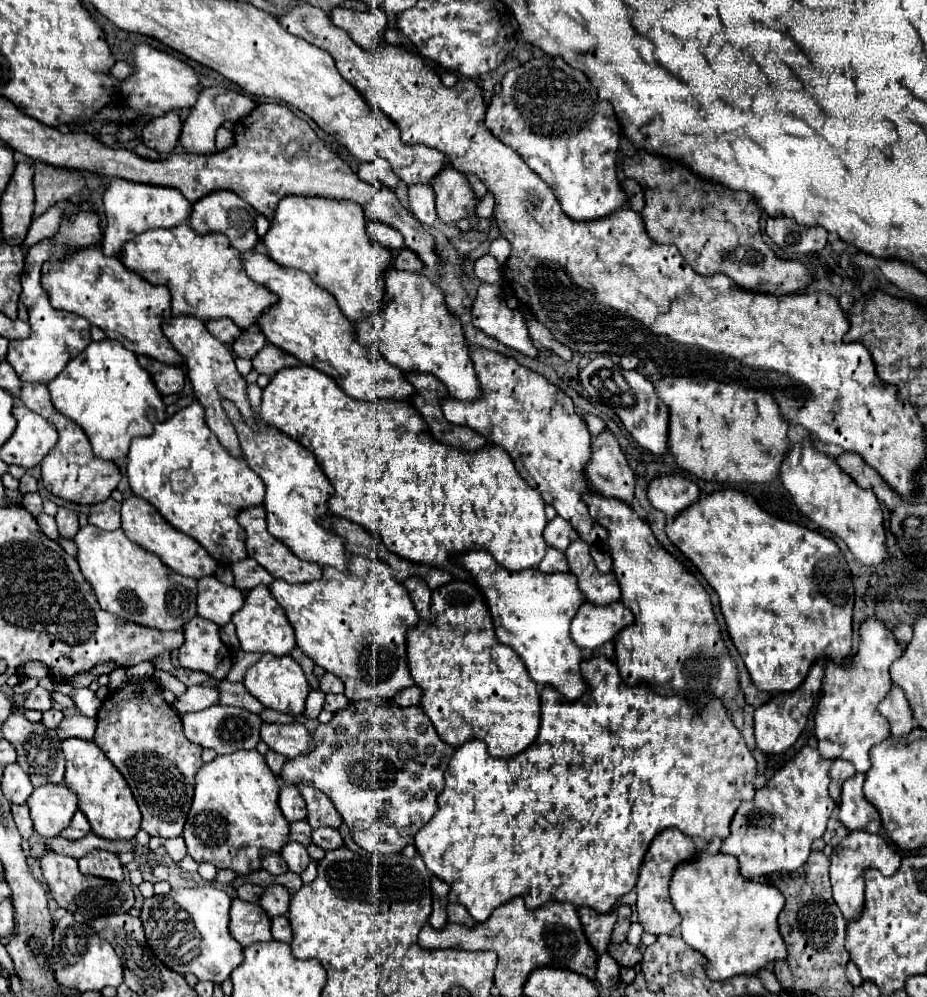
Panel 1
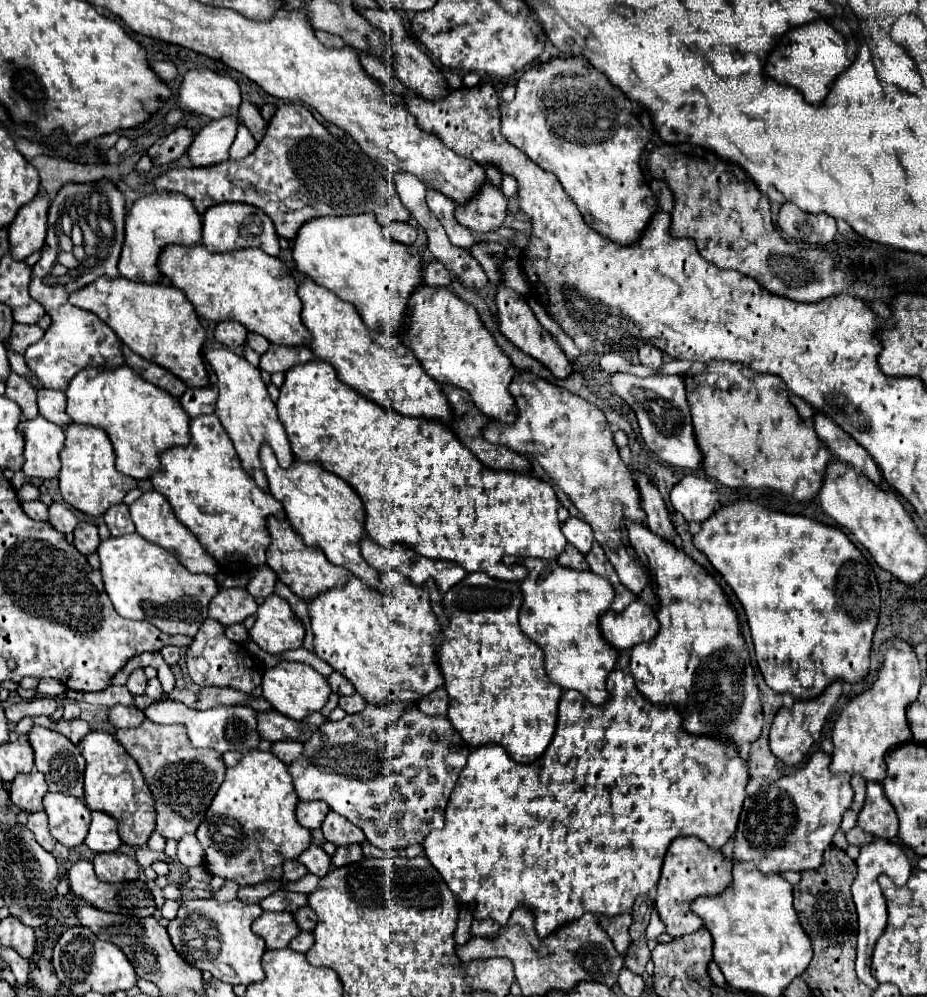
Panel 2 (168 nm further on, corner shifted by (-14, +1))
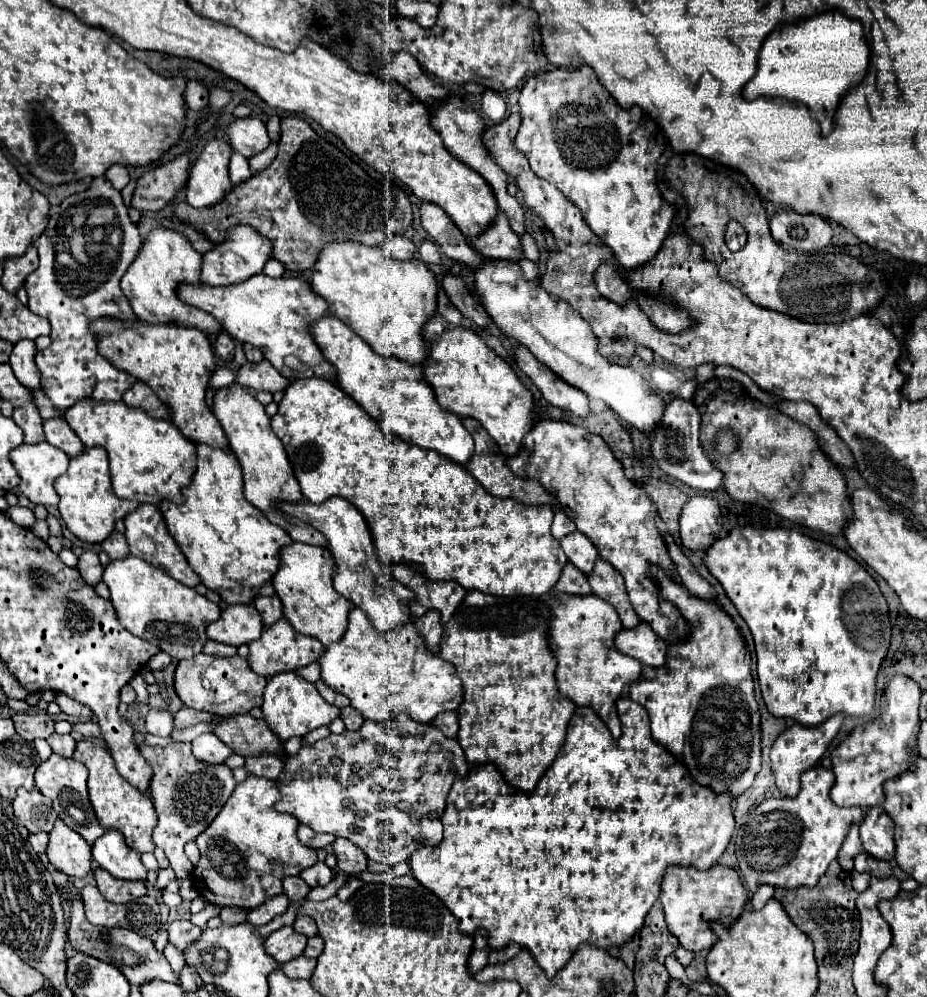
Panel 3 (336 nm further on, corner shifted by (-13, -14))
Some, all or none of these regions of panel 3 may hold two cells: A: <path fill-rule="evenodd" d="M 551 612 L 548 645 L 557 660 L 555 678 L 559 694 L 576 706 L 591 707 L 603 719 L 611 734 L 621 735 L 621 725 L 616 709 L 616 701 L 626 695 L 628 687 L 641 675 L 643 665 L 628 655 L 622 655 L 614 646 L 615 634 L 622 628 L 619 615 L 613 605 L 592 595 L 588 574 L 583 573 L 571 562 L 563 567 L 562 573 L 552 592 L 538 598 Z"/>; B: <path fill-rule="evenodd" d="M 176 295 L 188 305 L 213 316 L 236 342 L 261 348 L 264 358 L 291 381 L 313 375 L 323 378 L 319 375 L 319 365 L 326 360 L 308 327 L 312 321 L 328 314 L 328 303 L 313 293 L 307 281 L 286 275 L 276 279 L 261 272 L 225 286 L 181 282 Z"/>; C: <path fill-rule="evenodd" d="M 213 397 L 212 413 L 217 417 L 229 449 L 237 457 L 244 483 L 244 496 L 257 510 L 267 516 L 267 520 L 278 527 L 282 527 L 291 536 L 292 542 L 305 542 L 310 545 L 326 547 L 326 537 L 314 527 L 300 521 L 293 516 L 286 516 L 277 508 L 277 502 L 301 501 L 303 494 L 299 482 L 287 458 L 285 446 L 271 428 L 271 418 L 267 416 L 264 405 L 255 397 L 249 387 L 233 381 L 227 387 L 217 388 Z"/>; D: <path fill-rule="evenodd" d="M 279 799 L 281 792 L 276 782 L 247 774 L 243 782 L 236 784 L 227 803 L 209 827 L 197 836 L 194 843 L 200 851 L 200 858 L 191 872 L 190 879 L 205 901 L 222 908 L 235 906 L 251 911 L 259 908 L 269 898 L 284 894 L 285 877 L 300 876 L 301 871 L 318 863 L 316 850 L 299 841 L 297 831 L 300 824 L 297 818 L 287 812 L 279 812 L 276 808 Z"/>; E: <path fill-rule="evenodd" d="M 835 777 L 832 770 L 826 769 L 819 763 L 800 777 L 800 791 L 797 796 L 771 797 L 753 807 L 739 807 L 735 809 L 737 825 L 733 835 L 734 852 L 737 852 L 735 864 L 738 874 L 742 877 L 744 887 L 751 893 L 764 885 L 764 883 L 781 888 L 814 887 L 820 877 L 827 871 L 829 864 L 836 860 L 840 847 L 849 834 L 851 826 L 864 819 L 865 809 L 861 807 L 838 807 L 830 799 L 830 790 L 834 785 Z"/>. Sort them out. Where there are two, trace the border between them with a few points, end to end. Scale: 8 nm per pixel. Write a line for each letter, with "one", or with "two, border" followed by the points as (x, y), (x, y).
A: two, border (551, 592), (565, 592), (569, 594), (591, 593)
B: one
C: one
D: one
E: one

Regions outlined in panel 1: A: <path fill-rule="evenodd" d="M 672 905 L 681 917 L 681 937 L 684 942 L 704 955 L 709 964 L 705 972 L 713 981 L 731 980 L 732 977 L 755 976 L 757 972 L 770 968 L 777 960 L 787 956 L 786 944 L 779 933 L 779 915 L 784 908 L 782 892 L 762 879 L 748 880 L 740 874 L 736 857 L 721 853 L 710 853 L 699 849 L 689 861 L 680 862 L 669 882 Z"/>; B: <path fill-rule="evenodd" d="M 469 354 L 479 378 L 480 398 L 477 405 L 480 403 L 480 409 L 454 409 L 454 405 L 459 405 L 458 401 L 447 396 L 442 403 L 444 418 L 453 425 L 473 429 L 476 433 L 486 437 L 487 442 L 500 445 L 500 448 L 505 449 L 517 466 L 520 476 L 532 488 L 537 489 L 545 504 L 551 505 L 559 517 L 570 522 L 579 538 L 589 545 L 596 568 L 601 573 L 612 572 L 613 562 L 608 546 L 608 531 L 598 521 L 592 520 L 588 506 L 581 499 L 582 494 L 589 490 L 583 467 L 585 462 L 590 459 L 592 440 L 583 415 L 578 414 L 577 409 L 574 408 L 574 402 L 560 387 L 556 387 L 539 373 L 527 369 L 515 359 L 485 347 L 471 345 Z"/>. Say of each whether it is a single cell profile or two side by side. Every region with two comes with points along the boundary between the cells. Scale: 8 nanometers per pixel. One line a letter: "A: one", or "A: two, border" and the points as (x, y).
A: one
B: one

